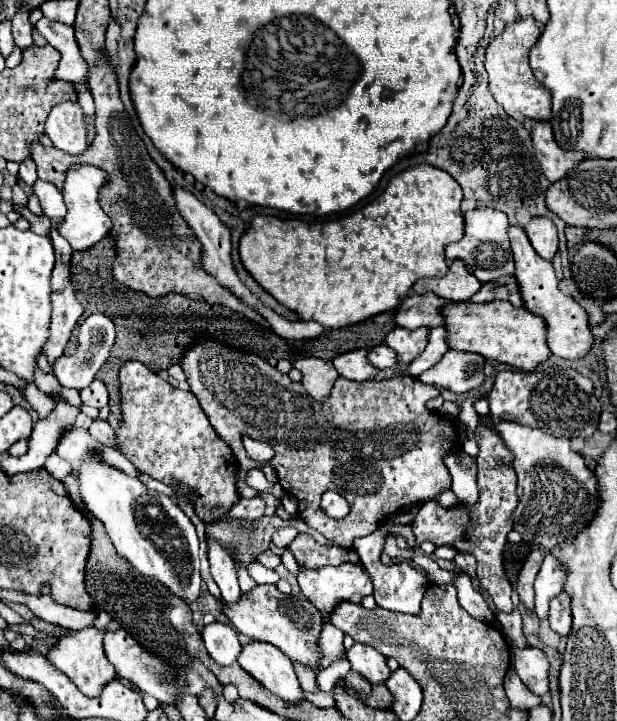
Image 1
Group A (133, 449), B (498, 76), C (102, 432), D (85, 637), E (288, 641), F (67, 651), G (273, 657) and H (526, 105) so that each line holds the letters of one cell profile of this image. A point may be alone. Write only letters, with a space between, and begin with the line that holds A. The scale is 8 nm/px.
A
B H
C
D F
E
G

